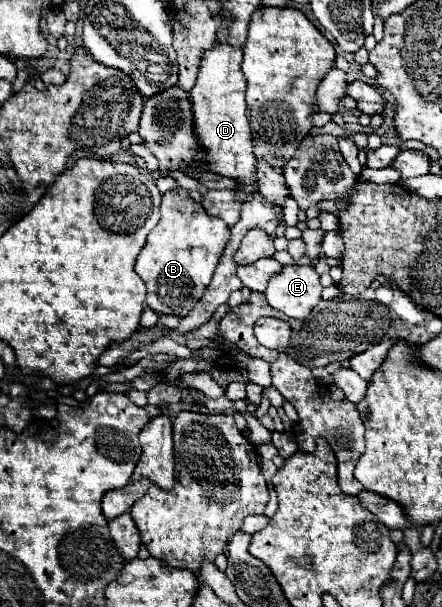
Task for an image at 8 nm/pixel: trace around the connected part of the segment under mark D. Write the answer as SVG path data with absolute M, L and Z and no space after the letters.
M213 41L211 49L207 49L201 57L201 67L197 75L197 83L191 89L193 115L195 115L195 133L201 145L207 149L209 169L219 175L231 175L239 179L245 189L241 191L241 199L247 199L255 189L255 155L251 143L251 129L247 123L247 103L245 103L245 75L241 71L243 49L231 47L229 43Z

